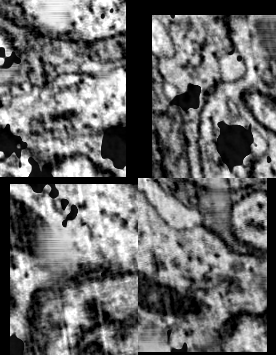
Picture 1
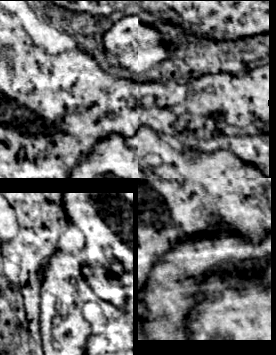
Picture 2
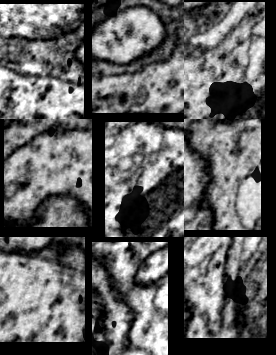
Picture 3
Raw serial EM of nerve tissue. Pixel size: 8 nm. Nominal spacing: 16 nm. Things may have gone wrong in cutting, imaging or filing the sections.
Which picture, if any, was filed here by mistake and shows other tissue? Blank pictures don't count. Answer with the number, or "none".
none

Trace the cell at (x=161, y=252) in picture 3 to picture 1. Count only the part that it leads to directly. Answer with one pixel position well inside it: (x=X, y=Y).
(x=266, y=111)

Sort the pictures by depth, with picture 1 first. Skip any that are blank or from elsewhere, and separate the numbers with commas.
1, 2, 3

